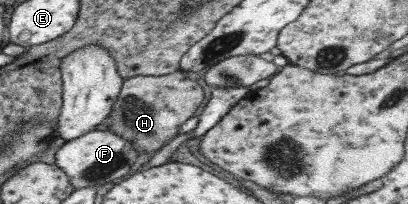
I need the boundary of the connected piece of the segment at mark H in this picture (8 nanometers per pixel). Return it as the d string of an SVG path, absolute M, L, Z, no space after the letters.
M182 71L159 76L134 75L121 81L118 97L114 99L104 125L106 130L112 130L130 140L138 154L156 151L178 133L186 119L194 115L196 107L204 99L202 93L202 87L196 81L186 78Z

